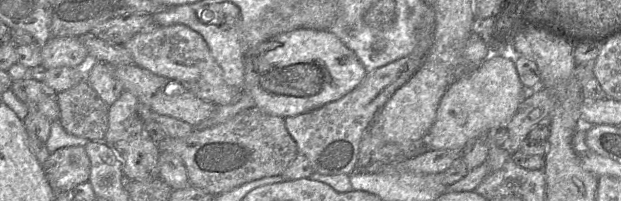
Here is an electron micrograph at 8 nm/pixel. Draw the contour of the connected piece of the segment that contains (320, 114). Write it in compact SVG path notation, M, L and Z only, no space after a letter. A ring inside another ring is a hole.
M421 35L410 54L367 72L361 83L342 98L309 112L285 118L285 126L296 142L298 153L309 160L314 173L350 175L357 170L360 143L364 131L395 91L405 84L418 69L431 44L432 36Z

